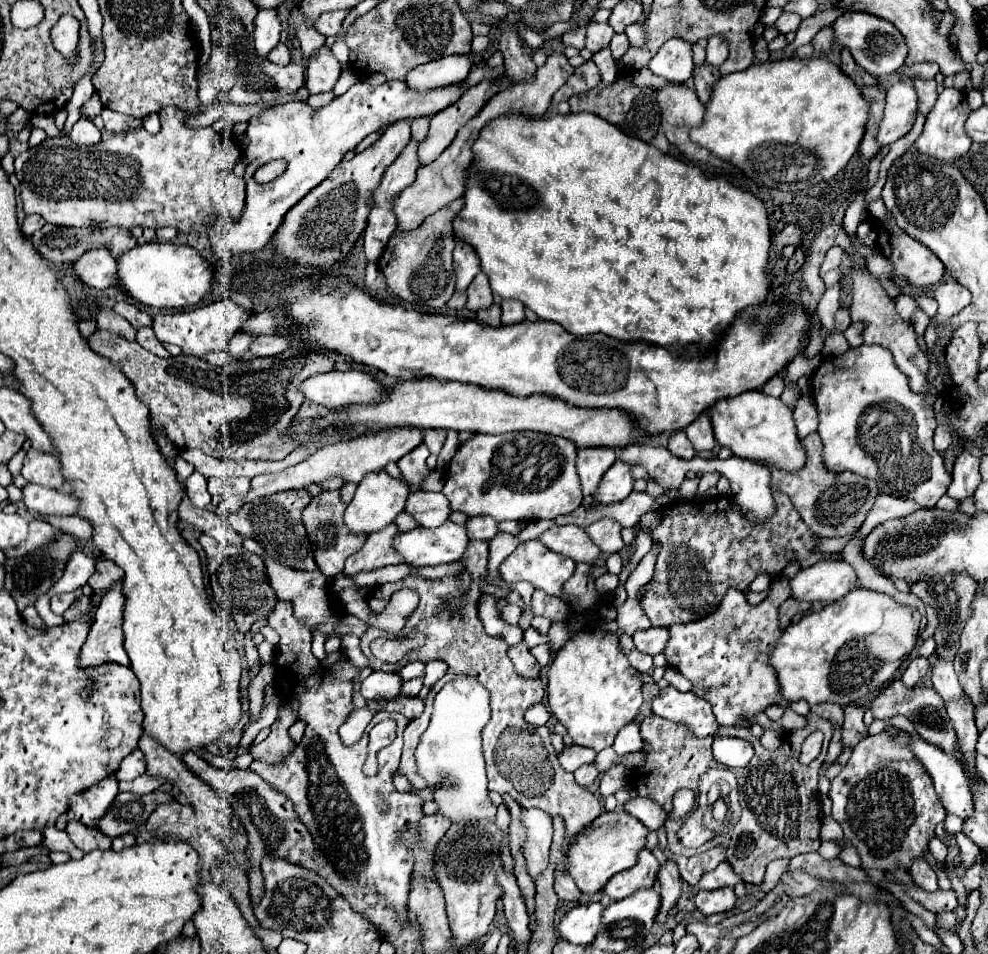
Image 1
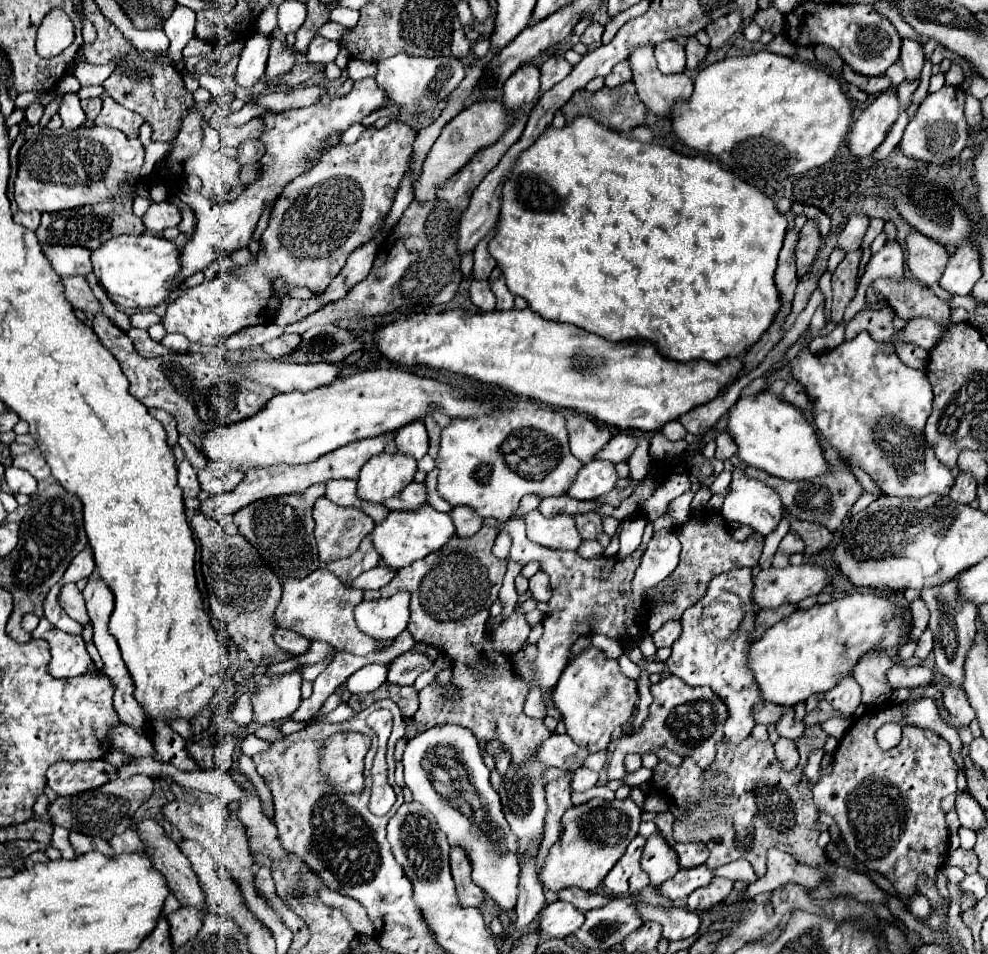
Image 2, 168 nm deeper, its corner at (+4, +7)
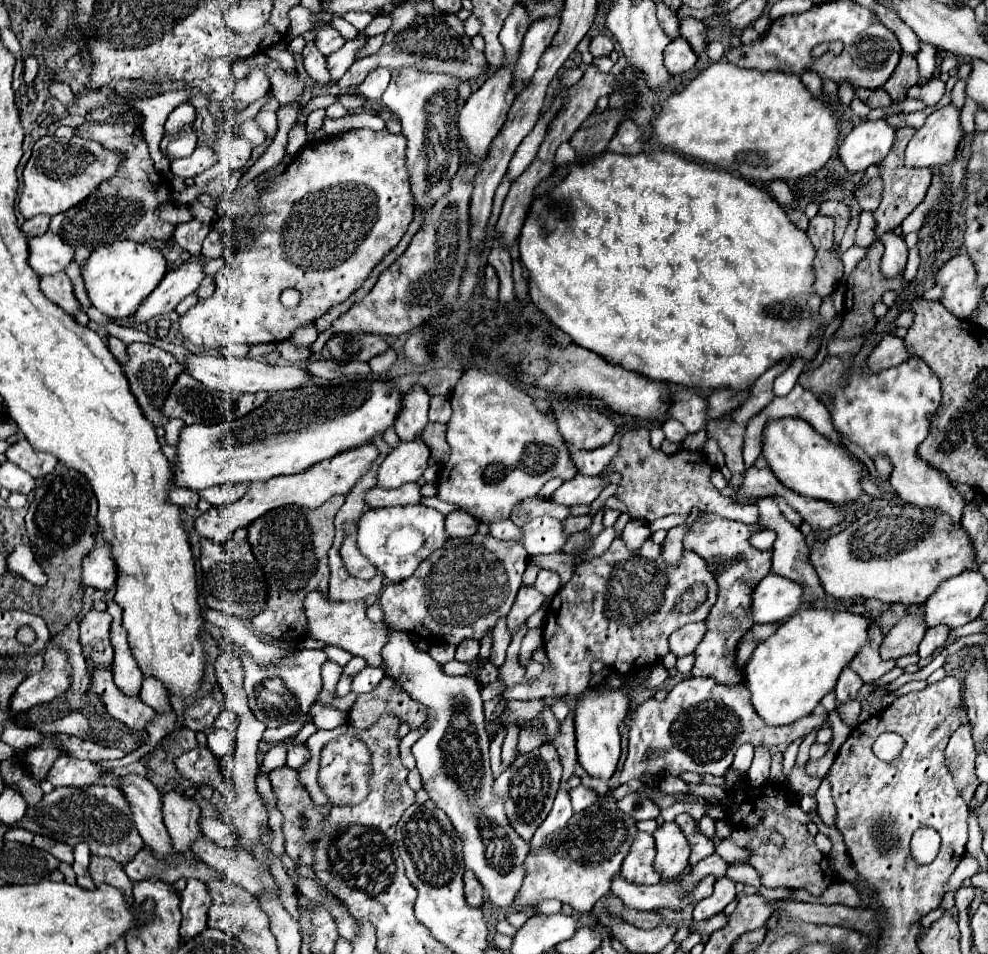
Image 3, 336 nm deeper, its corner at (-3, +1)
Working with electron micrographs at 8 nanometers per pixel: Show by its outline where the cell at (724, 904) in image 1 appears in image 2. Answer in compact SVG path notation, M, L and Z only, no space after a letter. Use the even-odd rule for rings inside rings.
M715 877L707 887L701 887L687 897L687 907L691 911L701 911L701 913L709 911L715 905L723 903L725 897L731 893L731 889L733 889L733 881L723 879L723 877Z

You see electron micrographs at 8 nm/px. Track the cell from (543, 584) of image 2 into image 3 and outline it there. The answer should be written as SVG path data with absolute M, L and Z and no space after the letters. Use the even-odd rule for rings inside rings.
M542 569L542 571L538 573L538 579L536 579L534 587L536 587L542 595L552 597L552 595L560 589L560 577L558 577L558 573L554 573L554 571Z

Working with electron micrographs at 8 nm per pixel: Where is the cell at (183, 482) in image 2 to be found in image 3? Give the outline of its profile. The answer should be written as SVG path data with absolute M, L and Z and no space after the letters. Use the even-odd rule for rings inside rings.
M174 487L168 495L168 501L174 503L174 505L180 505L180 507L196 507L198 505L198 493L192 491L192 489L186 489L186 487Z

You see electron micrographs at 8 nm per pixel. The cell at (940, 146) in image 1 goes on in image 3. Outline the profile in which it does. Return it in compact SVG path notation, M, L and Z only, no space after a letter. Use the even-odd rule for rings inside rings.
M952 103L930 113L926 123L914 133L914 137L910 139L908 147L906 147L906 159L904 163L908 167L942 167L946 163L950 163L956 155L958 155L958 145L964 137L964 129L960 123L960 109L954 107Z

